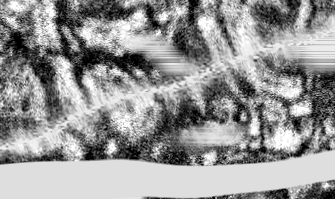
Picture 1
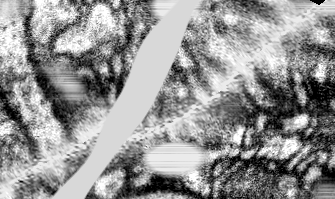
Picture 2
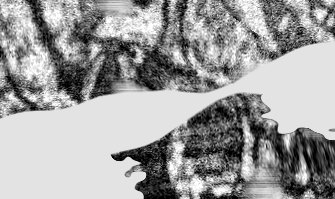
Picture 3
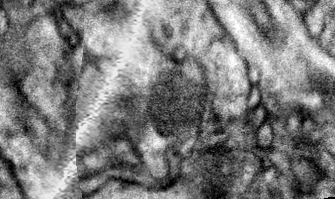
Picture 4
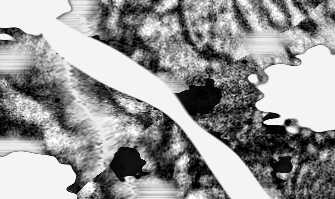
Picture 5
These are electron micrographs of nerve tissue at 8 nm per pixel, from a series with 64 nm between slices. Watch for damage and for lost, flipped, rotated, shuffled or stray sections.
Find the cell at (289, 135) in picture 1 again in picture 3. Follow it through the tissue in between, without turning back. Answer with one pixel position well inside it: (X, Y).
(282, 196)

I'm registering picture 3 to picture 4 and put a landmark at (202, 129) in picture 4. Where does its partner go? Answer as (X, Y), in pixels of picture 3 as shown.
(242, 177)

